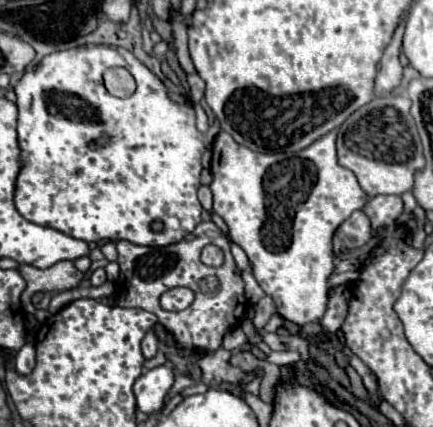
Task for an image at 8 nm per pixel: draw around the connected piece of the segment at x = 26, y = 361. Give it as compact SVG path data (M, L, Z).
M24 344L20 352L16 354L16 370L20 374L30 374L36 366L36 356L34 356L34 344Z

